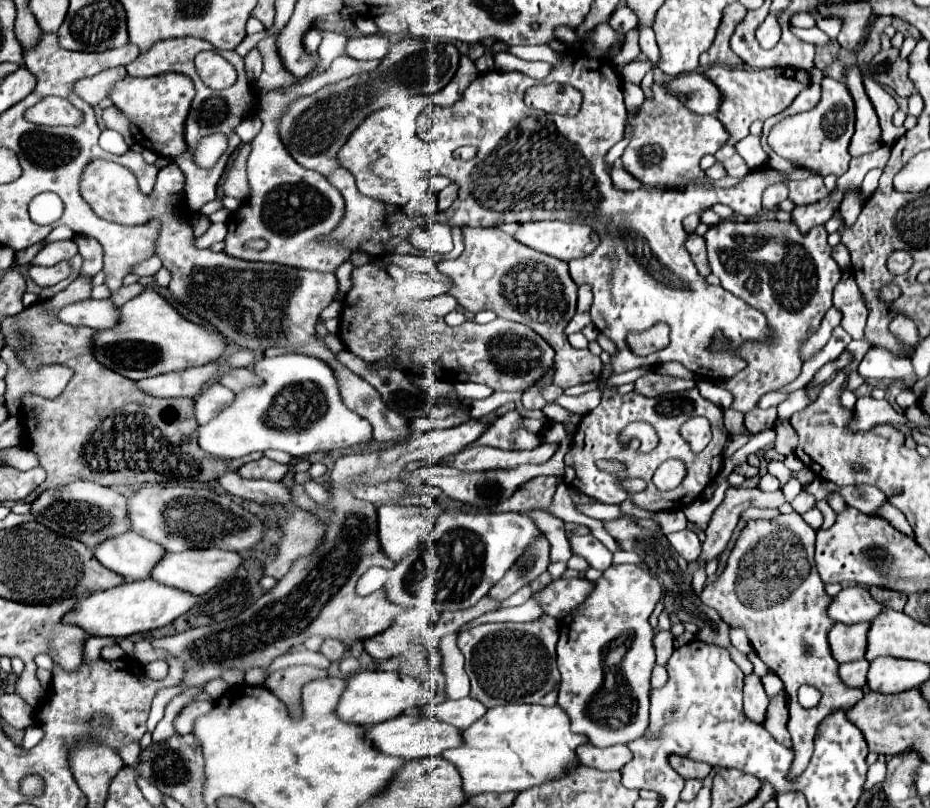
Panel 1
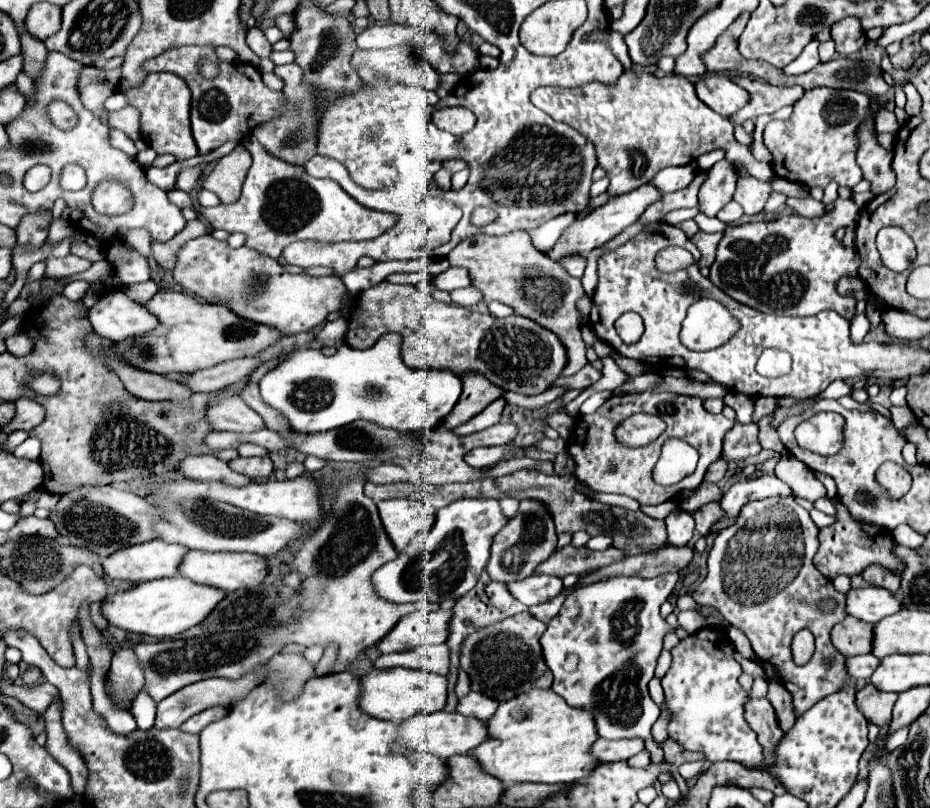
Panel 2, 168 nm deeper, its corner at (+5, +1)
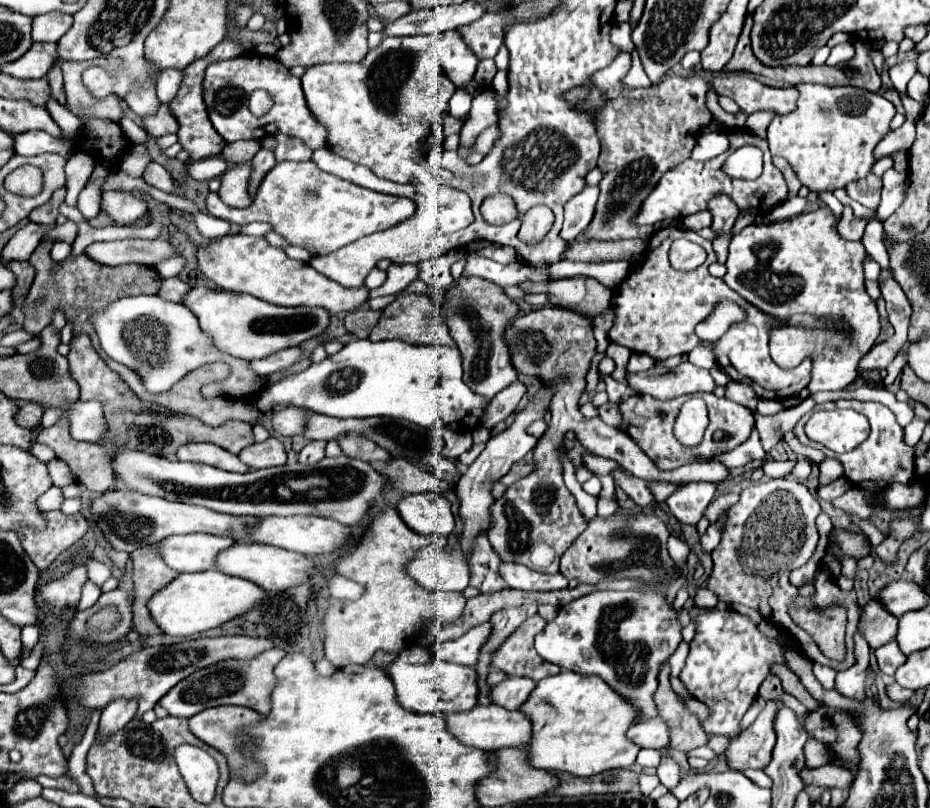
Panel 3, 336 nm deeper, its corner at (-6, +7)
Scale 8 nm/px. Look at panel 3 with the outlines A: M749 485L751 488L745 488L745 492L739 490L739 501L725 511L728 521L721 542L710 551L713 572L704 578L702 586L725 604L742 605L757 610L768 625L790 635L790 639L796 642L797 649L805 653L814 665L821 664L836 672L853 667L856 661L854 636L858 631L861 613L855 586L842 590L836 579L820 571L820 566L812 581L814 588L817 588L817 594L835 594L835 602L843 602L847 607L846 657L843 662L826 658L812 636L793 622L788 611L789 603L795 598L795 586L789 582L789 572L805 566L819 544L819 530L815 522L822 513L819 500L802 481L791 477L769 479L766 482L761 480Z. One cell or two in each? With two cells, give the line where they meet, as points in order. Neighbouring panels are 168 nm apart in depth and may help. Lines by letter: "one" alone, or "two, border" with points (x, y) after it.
A: one

